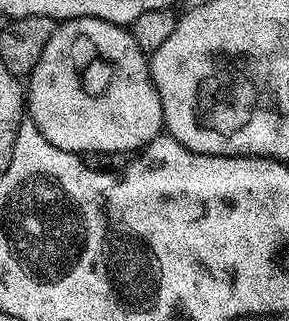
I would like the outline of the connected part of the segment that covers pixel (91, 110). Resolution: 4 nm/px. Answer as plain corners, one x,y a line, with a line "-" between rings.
89,16
57,23
54,34
50,34
50,42
46,42
46,50
42,50
42,58
38,58
38,66
34,66
31,76
27,77
26,112
30,117
30,122
38,126
38,130
42,130
42,138
46,138
50,146
58,146
58,150
77,154
88,154
84,152
132,152
131,154
136,154
147,148
149,142
161,135
164,128
162,102
158,98
158,90
152,81
149,57
140,49
138,42
134,42
131,31
127,27

